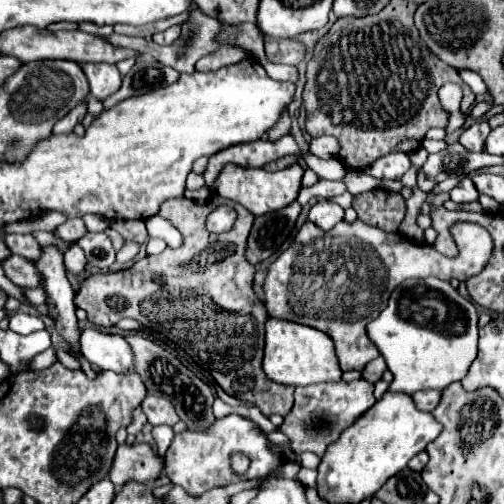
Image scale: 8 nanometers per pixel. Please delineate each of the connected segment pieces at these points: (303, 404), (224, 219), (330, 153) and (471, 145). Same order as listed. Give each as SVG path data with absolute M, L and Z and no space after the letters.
M369 380L327 382L327 384L295 388L293 410L285 416L283 424L277 430L289 438L291 450L297 456L303 452L313 452L319 458L323 458L327 446L337 442L341 432L347 426L351 426L373 404L375 404L375 396L373 396L373 384Z
M219 206L217 210L213 210L213 214L209 214L207 218L207 230L219 234L219 232L227 232L231 230L235 222L235 210L229 206Z
M319 136L309 142L309 152L317 158L335 158L335 150L339 150L339 146L331 136Z
M477 120L473 126L469 126L459 142L467 148L467 150L473 150L473 152L481 152L483 146L485 146L485 138L489 134L489 122L487 120Z

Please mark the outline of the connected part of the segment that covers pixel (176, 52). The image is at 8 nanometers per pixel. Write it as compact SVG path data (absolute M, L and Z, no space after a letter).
M191 10L191 18L183 24L179 42L171 46L157 46L155 42L151 42L147 54L153 54L153 58L163 62L165 66L175 68L181 74L195 72L195 62L217 48L215 34L219 32L221 24L223 22L217 22L215 18L199 14L199 10Z

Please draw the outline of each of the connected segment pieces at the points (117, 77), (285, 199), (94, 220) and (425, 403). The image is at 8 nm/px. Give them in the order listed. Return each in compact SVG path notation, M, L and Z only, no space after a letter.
M83 64L81 66L87 80L89 80L89 88L91 94L97 100L105 100L111 94L115 94L121 86L121 72L117 70L115 64Z
M225 164L223 170L219 172L219 176L215 178L215 182L211 184L211 194L233 200L233 202L245 206L255 216L263 216L267 212L275 212L275 210L287 206L291 200L297 198L299 188L301 188L301 176L303 176L303 168L299 164L287 166L279 172L265 172L263 168Z
M93 214L83 216L82 220L89 232L103 232L107 226L110 226L109 220L105 220L102 216L93 216Z
M419 390L419 392L411 394L411 398L415 400L415 404L417 404L419 410L431 412L431 410L435 410L435 406L439 404L441 392L439 392L439 390Z

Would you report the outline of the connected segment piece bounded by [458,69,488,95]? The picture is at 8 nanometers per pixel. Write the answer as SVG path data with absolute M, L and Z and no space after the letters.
M458 69L458 72L463 82L471 88L475 95L484 95L488 93L485 83L478 74L468 69Z

